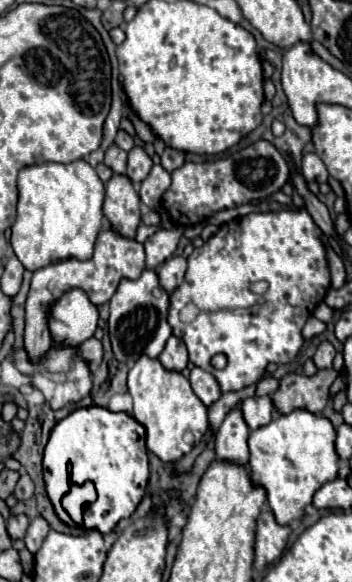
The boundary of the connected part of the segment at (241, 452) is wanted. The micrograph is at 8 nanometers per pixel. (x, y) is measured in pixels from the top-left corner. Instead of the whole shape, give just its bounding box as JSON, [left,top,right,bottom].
[214,409,248,465]

